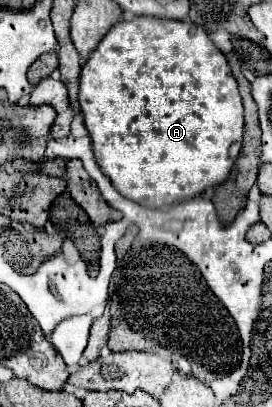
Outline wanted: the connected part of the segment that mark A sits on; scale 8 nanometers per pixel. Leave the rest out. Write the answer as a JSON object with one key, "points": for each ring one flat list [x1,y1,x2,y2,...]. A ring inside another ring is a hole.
{"points":[[133,16,131,20,121,20,117,22,107,36,103,36,103,40,99,42,99,46,89,54,87,62,81,68,81,78,79,78,79,104,81,104,81,112,83,112,83,120,85,126,89,130,91,142,93,142,93,152,95,152,95,162,99,164,99,168,103,170,103,174,107,174,107,178,111,180,113,188,127,196,129,200,147,206,147,208,161,208,161,206,169,206,173,202,179,200,187,200,193,196,199,196,199,192,205,192,205,188,221,184,235,158,239,156,241,150,241,138,243,138,243,104,241,104,241,96,237,90,237,82,231,74,229,62,223,56,223,52,209,40,207,32,193,24,193,22,183,22,183,20,169,20,169,18,155,18,155,16]]}

